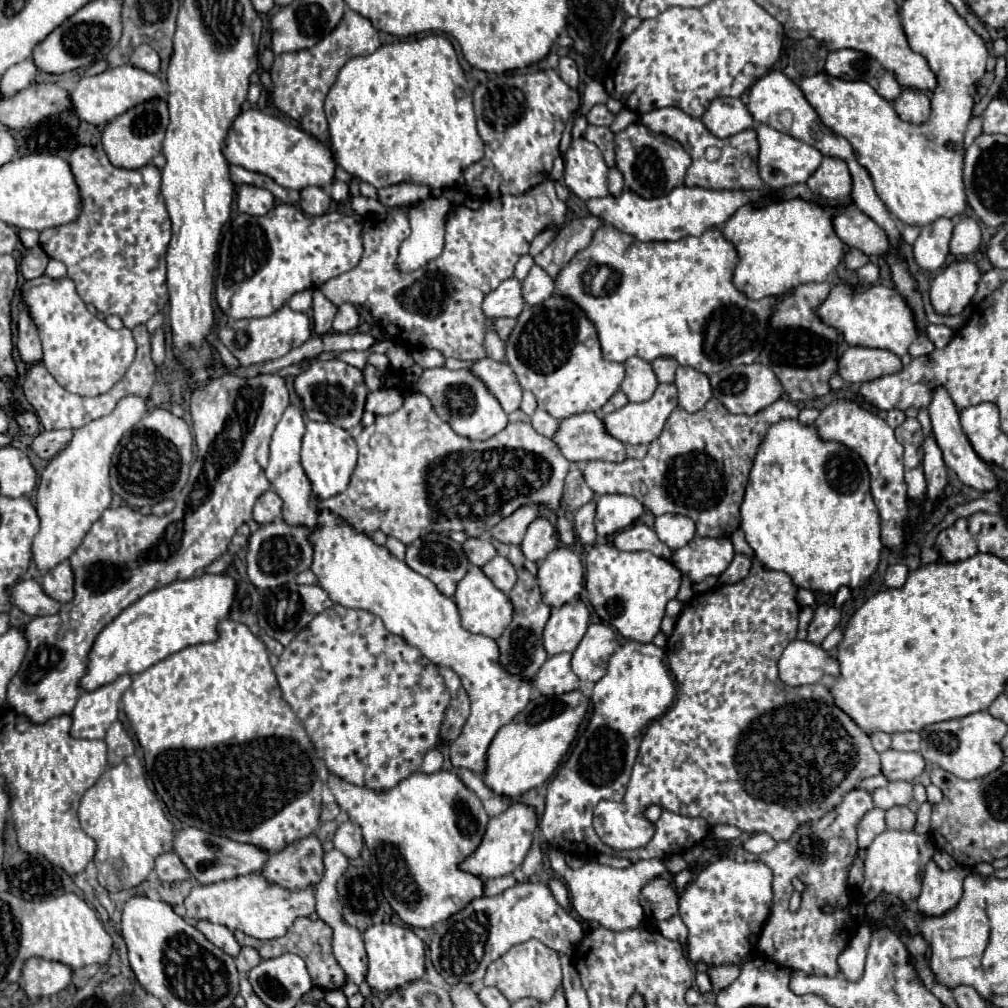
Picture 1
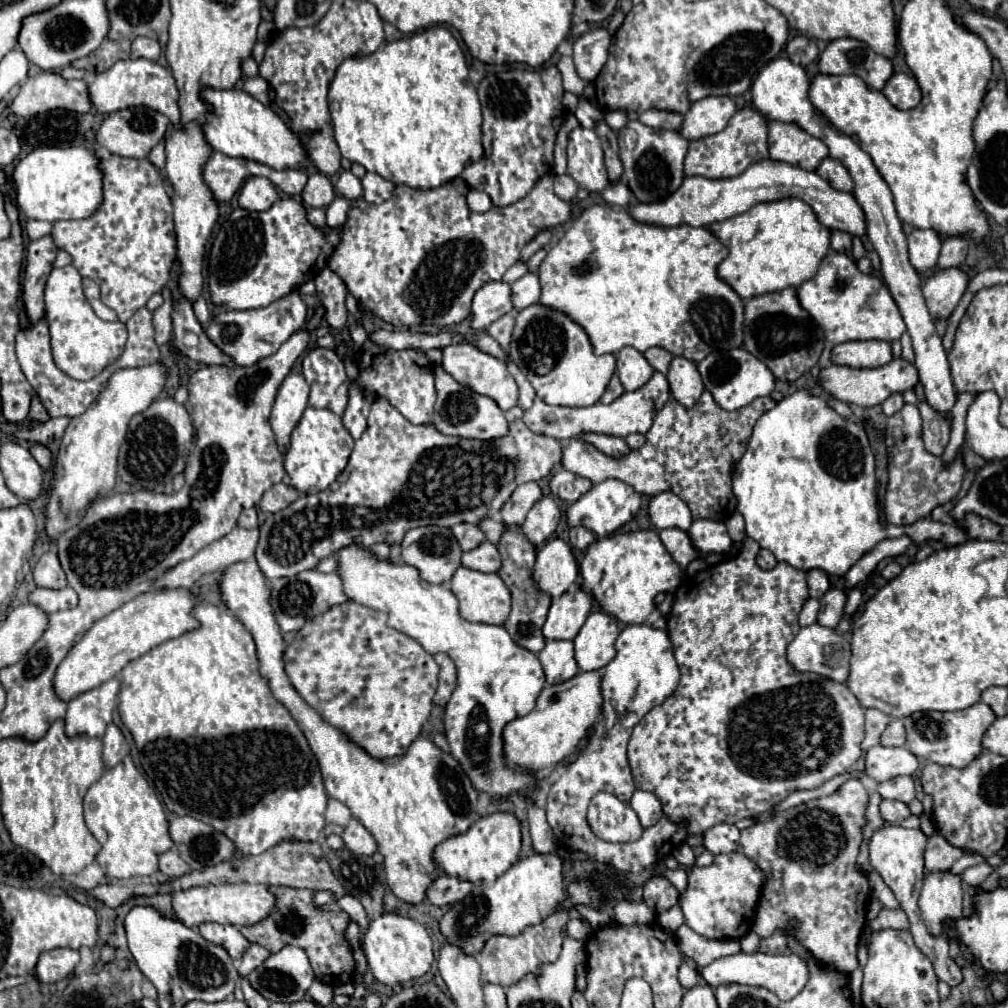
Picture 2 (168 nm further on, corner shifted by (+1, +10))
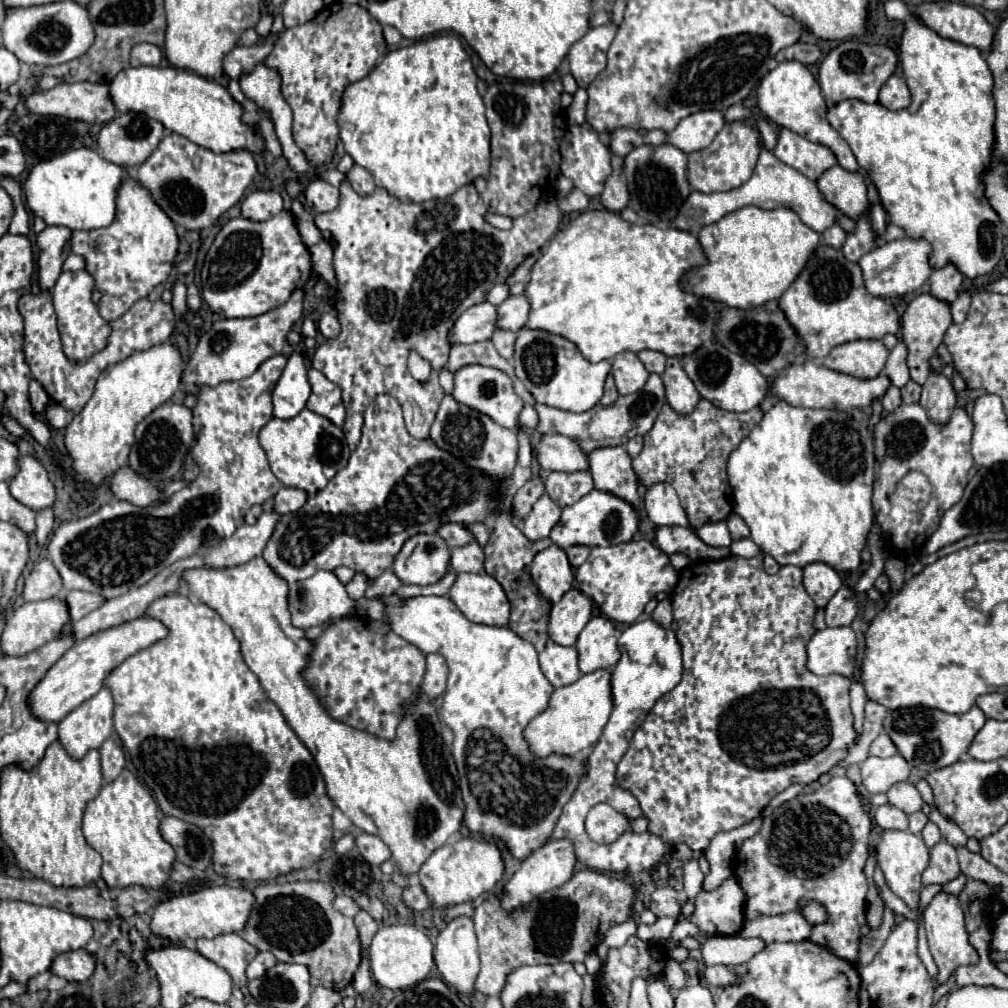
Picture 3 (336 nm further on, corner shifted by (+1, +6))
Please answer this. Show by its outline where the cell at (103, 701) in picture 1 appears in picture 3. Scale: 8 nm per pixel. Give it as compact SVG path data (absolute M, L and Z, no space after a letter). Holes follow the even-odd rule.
M105 687L97 695L87 699L83 705L79 705L75 711L71 711L59 723L59 743L73 759L83 759L87 751L99 749L103 741L109 739L111 733L113 733L113 697L111 691Z

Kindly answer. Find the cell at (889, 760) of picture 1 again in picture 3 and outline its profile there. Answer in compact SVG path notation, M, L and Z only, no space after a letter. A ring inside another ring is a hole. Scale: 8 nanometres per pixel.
M893 755L887 759L881 757L867 757L861 763L861 777L865 789L873 793L887 793L889 787L895 783L907 781L909 777L909 763L901 755Z

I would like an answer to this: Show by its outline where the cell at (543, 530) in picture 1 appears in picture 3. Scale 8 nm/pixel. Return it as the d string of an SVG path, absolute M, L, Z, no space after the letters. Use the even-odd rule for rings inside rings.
M547 493L541 495L541 499L533 505L533 511L525 517L523 525L523 535L531 541L549 537L551 529L561 517L561 507L549 499Z

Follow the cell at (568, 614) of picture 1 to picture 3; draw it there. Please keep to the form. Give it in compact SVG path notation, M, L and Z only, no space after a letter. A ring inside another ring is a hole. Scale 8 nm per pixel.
M579 589L567 591L559 603L553 603L551 607L551 621L549 621L549 637L559 645L575 645L581 629L591 619L591 601L587 595L583 595Z

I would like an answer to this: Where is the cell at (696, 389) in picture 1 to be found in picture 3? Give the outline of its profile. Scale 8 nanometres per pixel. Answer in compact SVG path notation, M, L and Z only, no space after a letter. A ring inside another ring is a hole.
M669 357L667 365L665 365L665 373L661 375L663 385L665 385L665 395L667 395L667 403L673 411L687 415L695 409L697 401L701 399L701 395L697 393L693 381L685 375L681 361L677 357Z

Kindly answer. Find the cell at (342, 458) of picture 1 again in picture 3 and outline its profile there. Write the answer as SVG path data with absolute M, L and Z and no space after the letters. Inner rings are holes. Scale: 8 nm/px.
M303 409L293 419L271 417L269 423L259 431L259 443L267 455L273 475L285 487L297 487L307 491L309 495L321 491L327 481L347 465L351 455L343 431L335 427L329 419L309 409Z

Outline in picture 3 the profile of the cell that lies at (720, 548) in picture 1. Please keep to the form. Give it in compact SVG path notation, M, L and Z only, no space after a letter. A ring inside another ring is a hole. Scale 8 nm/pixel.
M725 521L719 523L705 523L703 527L697 529L697 535L701 541L705 541L711 547L727 547L731 545L731 535L727 529Z

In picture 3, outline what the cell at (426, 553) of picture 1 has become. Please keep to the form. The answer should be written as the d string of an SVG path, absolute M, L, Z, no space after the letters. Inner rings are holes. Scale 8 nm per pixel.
M415 535L405 541L393 563L393 573L403 583L431 585L437 583L449 567L449 547L437 535Z

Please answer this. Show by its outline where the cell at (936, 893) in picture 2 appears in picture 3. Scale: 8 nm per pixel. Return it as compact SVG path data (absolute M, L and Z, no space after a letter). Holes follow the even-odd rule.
M937 893L929 907L923 913L923 925L927 931L927 941L931 955L939 967L939 977L937 983L945 983L949 975L959 967L959 965L975 965L979 961L979 955L975 947L969 943L969 933L965 929L965 919L963 919L963 907L955 895L947 893Z

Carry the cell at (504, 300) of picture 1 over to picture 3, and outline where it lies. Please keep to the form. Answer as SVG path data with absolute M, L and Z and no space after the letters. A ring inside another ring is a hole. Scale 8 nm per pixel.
M479 303L469 307L451 327L449 343L479 343L491 339L495 331L497 307L491 303Z

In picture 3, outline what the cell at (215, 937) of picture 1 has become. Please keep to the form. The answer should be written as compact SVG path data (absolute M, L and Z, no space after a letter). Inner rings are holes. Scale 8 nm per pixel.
M237 933L219 935L213 939L197 939L197 951L205 959L223 967L231 975L237 987L243 987L247 983L245 969L253 961L253 957L259 953L253 945L249 945Z

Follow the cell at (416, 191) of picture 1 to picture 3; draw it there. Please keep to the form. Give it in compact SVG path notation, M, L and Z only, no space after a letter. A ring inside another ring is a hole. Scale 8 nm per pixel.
M353 165L351 171L345 173L347 181L351 179L351 187L359 193L359 195L369 195L375 189L375 181L371 177L371 173L367 169L363 169L361 165Z

